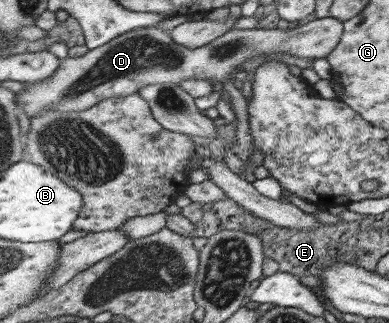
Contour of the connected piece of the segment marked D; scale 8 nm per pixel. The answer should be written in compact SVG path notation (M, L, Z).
M333 17L315 18L303 25L295 26L295 28L278 29L271 28L251 28L251 29L234 29L218 36L213 42L205 47L190 50L181 47L173 40L170 31L164 30L162 27L143 27L129 31L124 35L109 41L107 44L100 46L95 50L89 50L85 56L79 58L67 57L62 59L60 70L57 70L56 76L45 82L23 82L25 84L23 90L17 94L17 105L23 110L30 119L47 113L49 109L59 109L61 112L67 111L84 111L91 107L95 107L101 101L108 98L124 97L139 92L141 87L151 85L163 85L168 82L181 84L185 79L201 79L211 80L223 83L223 79L237 70L240 64L252 56L258 54L277 54L287 53L298 58L325 58L338 44L338 40L342 32L342 22Z

